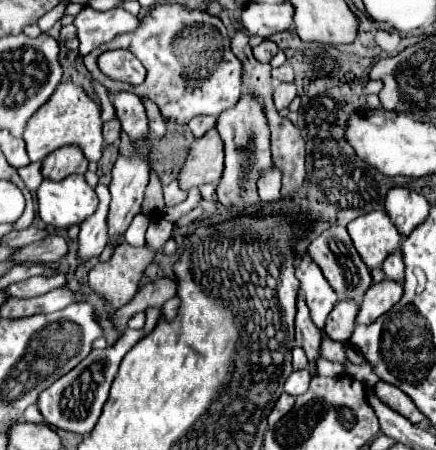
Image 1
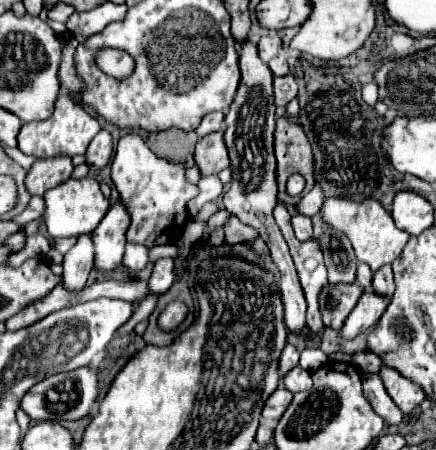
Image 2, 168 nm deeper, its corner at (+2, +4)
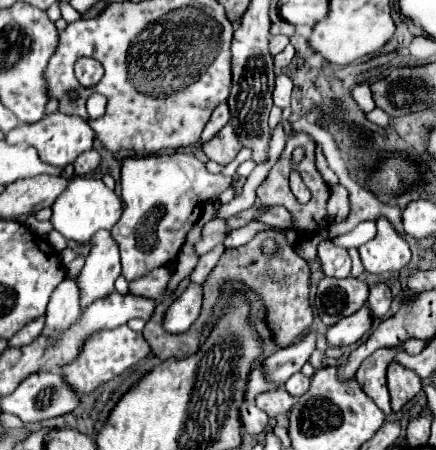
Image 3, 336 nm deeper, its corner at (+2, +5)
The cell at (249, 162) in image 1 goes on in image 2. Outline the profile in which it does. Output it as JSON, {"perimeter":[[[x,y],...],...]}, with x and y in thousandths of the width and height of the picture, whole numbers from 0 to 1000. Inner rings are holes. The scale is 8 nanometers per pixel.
{"perimeter":[[[564,91],[546,100],[550,118],[550,193],[537,216],[537,229],[528,233],[518,260],[514,260],[514,318],[528,340],[528,367],[532,367],[532,411],[514,429],[509,451],[514,464],[541,478],[560,500],[592,513],[592,522],[610,536],[619,567],[642,598],[642,651],[651,669],[651,704],[665,740],[674,744],[702,744],[702,669],[697,647],[688,638],[674,580],[665,571],[661,544],[624,482],[624,464],[633,456],[633,353],[628,353],[628,216],[624,216],[624,158],[610,140],[596,136],[587,100]]]}

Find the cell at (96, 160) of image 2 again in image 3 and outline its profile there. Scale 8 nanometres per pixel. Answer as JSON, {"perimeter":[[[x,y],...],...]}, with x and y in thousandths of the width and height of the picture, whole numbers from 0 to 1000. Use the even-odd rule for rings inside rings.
{"perimeter":[[[206,333],[206,338],[193,338],[183,351],[174,351],[170,360],[170,391],[193,391],[193,387],[206,387],[225,373],[225,360],[229,360],[229,347],[220,333]]]}

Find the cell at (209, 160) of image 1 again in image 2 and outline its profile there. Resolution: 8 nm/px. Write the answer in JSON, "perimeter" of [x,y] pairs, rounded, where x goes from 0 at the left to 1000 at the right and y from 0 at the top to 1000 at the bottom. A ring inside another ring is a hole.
{"perimeter":[[[509,291],[482,296],[450,318],[445,358],[450,358],[463,393],[495,389],[528,367],[523,336],[518,336],[518,322],[514,322],[514,309],[509,309]]]}

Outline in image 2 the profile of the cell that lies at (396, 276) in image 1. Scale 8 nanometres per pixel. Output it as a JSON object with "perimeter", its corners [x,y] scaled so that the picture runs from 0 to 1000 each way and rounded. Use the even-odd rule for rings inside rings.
{"perimeter":[[[881,589],[881,598],[867,598],[858,607],[858,624],[853,624],[853,638],[862,651],[872,656],[899,656],[904,651],[904,624],[899,624],[899,589]]]}

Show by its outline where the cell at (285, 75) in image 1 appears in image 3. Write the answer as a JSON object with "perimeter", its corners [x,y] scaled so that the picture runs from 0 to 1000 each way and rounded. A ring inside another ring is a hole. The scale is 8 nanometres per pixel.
{"perimeter":[[[661,98],[642,120],[628,124],[628,142],[633,142],[633,151],[651,151],[670,138],[670,129],[674,129],[674,102]]]}

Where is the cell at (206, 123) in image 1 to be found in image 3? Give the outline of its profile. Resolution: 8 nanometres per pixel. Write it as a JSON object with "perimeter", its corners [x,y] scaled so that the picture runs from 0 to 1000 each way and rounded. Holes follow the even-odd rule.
{"perimeter":[[[523,231],[495,236],[495,244],[486,249],[486,258],[482,258],[482,267],[477,267],[477,276],[472,276],[468,293],[463,293],[463,316],[472,316],[472,311],[482,311],[486,302],[495,302],[495,293],[505,293],[505,284],[514,284],[514,280],[523,276],[523,267],[528,267]]]}

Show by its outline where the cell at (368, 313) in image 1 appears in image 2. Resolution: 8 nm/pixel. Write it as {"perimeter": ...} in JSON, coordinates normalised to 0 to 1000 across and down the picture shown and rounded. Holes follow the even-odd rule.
{"perimeter":[[[853,647],[830,651],[826,669],[817,673],[807,696],[789,713],[784,744],[794,753],[807,753],[830,736],[853,731],[862,722],[862,713],[872,709],[872,696],[881,696],[881,678],[890,678],[890,669],[894,669],[890,660],[872,660],[867,651],[853,651]]]}

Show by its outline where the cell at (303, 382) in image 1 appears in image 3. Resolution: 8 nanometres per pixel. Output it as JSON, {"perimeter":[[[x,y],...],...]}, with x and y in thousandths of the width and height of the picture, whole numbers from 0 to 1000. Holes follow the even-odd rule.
{"perimeter":[[[693,827],[674,831],[661,849],[656,849],[656,871],[665,871],[674,884],[688,884],[706,862],[711,862],[711,840],[702,840]]]}

